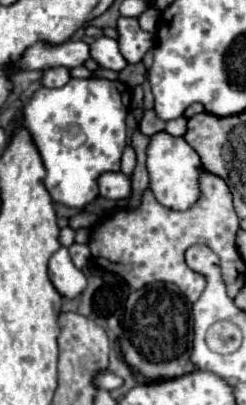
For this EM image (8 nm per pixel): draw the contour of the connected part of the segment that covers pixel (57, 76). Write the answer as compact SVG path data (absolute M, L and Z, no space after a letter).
M51 68L51 70L45 70L43 76L41 76L41 82L45 88L61 88L63 84L69 82L69 70L67 68Z

